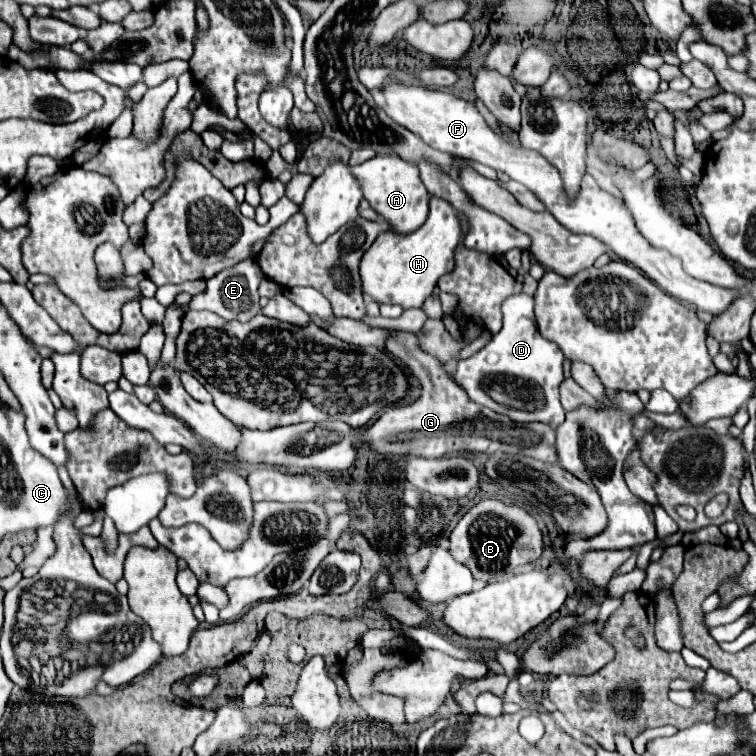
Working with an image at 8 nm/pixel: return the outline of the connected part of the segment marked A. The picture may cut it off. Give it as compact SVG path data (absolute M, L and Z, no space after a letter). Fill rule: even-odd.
M378 154L360 166L350 166L350 172L360 180L364 198L390 224L394 232L410 234L424 224L428 216L430 194L420 180L416 164L406 162L396 154Z

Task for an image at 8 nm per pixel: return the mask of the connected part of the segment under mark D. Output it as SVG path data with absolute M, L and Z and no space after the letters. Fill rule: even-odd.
M528 294L510 296L502 304L504 326L492 340L474 356L458 360L450 378L480 406L508 416L512 422L544 422L554 428L564 422L564 408L560 404L558 388L564 382L562 360L564 354L556 344L538 334L534 318L534 298Z

